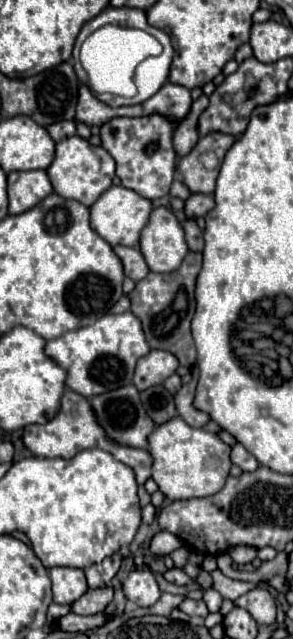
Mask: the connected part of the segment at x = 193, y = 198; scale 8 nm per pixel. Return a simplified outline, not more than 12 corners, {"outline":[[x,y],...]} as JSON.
{"outline":[[191,194],[187,218],[205,216],[215,206],[213,196]]}

